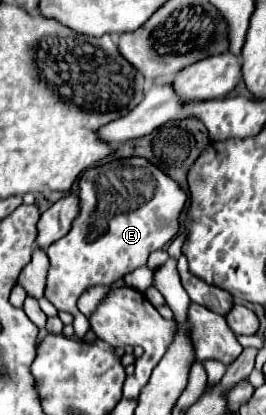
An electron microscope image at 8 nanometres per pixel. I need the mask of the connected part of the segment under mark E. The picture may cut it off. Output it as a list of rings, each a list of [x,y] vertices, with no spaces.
[[[120,158],[90,168],[82,174],[78,188],[80,214],[70,232],[46,250],[50,270],[44,296],[58,310],[74,316],[74,336],[82,338],[90,324],[76,308],[78,298],[94,286],[112,286],[132,270],[146,266],[150,252],[162,248],[178,232],[178,216],[186,204],[186,194],[144,158]]]

